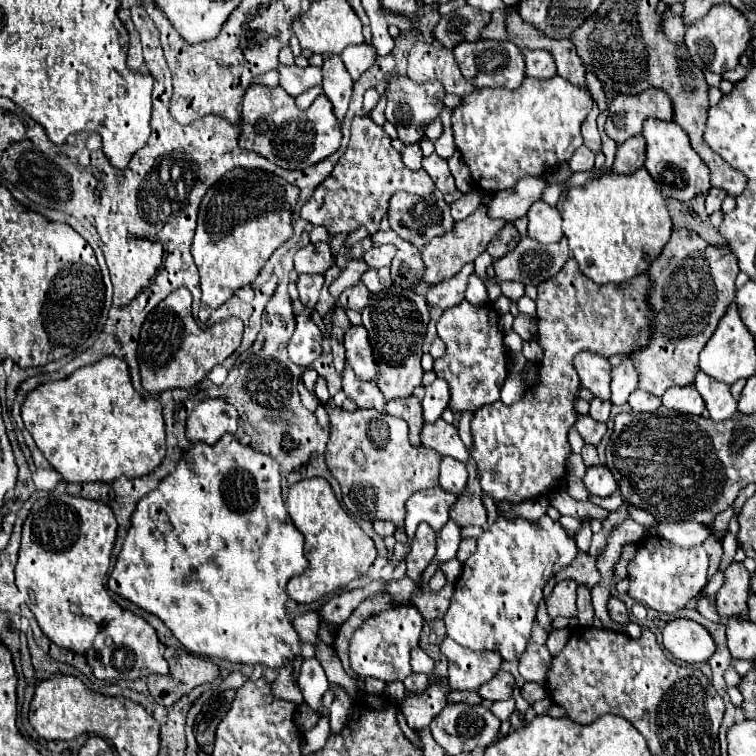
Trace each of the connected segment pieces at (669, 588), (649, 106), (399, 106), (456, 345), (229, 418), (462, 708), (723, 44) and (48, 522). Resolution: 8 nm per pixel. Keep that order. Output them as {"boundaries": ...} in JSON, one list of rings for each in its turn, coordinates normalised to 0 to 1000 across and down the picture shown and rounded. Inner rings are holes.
{"boundaries":[[[[854,710],[844,716],[841,737],[831,747],[831,763],[836,766],[831,787],[868,808],[892,811],[897,806],[905,806],[910,795],[921,792],[929,784],[937,769],[934,755],[937,755],[937,734],[929,724],[905,726],[873,710]]],[[[857,118],[847,126],[815,126],[807,139],[807,155],[802,160],[802,176],[823,192],[833,181],[849,173],[849,163],[857,155],[886,160],[892,139],[876,118]]],[[[519,102],[511,115],[513,123],[513,139],[511,139],[511,157],[526,171],[526,181],[537,189],[553,189],[561,184],[561,171],[569,160],[579,157],[587,144],[587,115],[585,110],[561,110],[553,112],[540,102]]],[[[611,398],[590,409],[579,425],[579,446],[590,454],[590,470],[574,478],[574,491],[595,509],[595,541],[601,546],[630,544],[646,533],[659,530],[661,512],[672,499],[672,464],[664,454],[664,440],[659,438],[659,414],[653,406],[630,406],[619,398]]],[[[272,528],[267,530],[246,557],[249,583],[283,589],[296,573],[312,573],[315,567],[315,544],[296,528]]],[[[593,930],[569,956],[574,980],[582,988],[587,988],[590,999],[606,999],[611,993],[624,993],[632,985],[646,988],[656,980],[659,964],[661,964],[661,951],[651,946],[651,940],[643,933],[616,933],[616,930]]],[[[958,1],[952,7],[944,7],[934,20],[934,25],[926,25],[907,38],[905,57],[910,62],[918,86],[923,86],[929,94],[942,94],[955,99],[976,86],[979,73],[989,62],[989,54],[992,54],[992,33],[987,22],[976,12],[971,12],[963,1]]],[[[98,655],[50,660],[32,689],[21,776],[58,840],[79,856],[114,864],[130,835],[161,811],[140,779],[153,700],[156,692],[143,668]]]]}

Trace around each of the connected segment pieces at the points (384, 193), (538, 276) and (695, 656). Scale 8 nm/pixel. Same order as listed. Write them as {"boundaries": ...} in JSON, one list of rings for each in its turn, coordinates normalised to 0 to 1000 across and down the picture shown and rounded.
{"boundaries":[[[[471,152],[458,202],[450,208],[442,226],[421,245],[413,263],[399,274],[397,287],[413,298],[429,298],[439,311],[463,311],[476,300],[484,300],[487,308],[495,311],[521,253],[569,258],[577,247],[563,226],[545,226],[534,218],[532,205],[519,194],[519,184],[505,168],[500,168],[487,152]]],[[[688,316],[685,327],[680,327],[680,332],[675,332],[675,337],[656,343],[651,353],[661,372],[685,372],[693,377],[714,377],[717,372],[733,366],[746,353],[751,340],[754,340],[754,329],[751,329],[749,316],[743,316],[738,321],[728,321],[728,324],[712,321],[706,316]]],[[[892,819],[886,821],[878,835],[878,856],[892,864],[892,869],[910,874],[910,877],[926,877],[937,874],[947,858],[947,851],[934,829],[929,829],[921,821],[913,819]]]]}

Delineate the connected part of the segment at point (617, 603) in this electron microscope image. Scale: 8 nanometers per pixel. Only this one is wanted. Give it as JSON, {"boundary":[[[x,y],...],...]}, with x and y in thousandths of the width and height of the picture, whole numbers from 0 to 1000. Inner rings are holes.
{"boundary":[[[810,790],[810,792],[804,795],[804,811],[807,811],[807,816],[810,816],[815,824],[823,824],[823,827],[833,824],[833,811],[831,811],[828,800],[825,800],[820,792],[815,792],[815,790]]]}

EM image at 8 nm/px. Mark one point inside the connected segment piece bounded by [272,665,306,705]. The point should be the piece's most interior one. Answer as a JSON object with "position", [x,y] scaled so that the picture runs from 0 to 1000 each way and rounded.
{"position":[377,910]}

